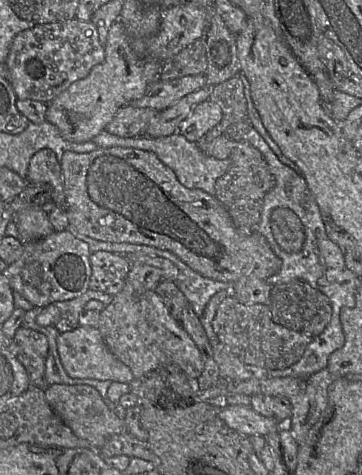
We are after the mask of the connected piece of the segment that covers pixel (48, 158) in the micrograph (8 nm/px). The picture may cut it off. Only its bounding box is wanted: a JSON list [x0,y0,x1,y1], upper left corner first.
[25,149,65,209]

